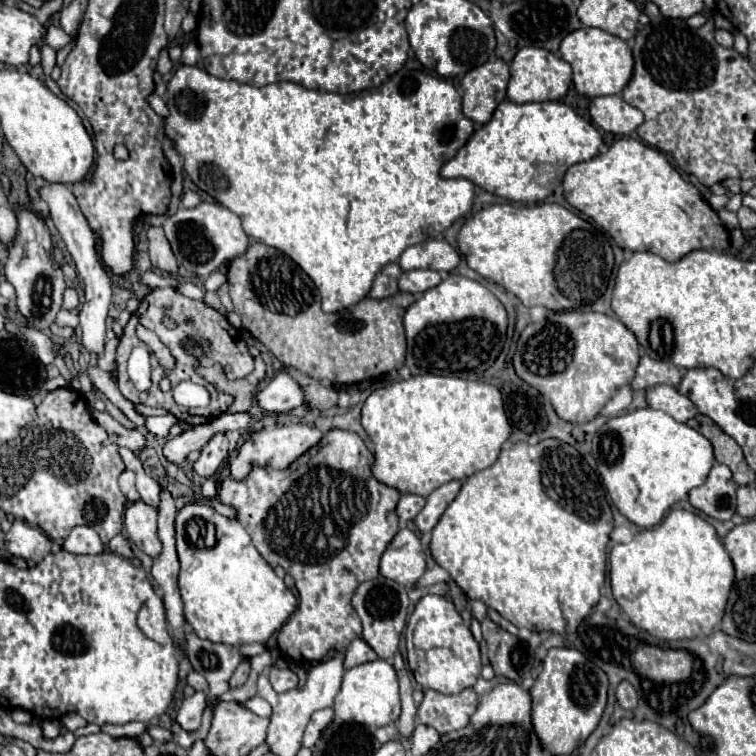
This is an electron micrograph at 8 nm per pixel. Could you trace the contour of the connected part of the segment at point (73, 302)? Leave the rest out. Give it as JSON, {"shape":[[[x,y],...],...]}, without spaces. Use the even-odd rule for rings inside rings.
{"shape":[[[69,284],[63,292],[63,308],[65,310],[75,310],[79,306],[79,294],[77,294],[77,288],[73,284]]]}

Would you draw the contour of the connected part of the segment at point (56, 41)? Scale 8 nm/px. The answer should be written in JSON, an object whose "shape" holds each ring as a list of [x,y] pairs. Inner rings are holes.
{"shape":[[[49,26],[49,28],[47,28],[45,42],[47,42],[53,50],[61,50],[61,48],[65,48],[71,40],[73,40],[73,38],[71,38],[67,32],[63,32],[61,28],[57,28],[57,26]]]}

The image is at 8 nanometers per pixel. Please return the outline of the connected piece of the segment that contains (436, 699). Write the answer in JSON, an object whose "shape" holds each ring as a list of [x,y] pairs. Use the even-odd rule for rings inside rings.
{"shape":[[[422,688],[424,697],[419,704],[419,722],[431,726],[439,732],[440,738],[447,732],[463,730],[467,726],[471,714],[477,710],[481,698],[473,688],[465,688],[459,694],[447,696],[431,688]]]}

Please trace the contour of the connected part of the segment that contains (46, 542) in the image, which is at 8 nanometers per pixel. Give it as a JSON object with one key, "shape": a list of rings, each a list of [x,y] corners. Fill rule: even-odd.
{"shape":[[[15,520],[11,524],[11,530],[5,534],[5,544],[11,554],[25,560],[31,558],[35,562],[39,562],[45,554],[51,552],[51,540],[41,530],[31,528],[23,520]]]}

